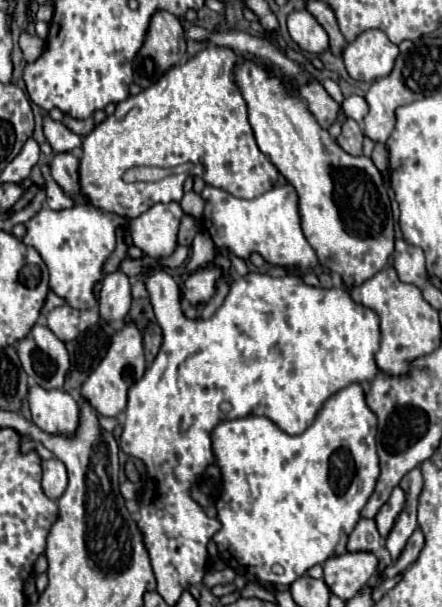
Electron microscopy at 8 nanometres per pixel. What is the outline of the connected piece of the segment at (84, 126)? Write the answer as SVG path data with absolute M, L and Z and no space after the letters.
M65 115L63 117L63 125L67 127L67 129L71 129L73 133L77 133L79 137L85 137L85 135L89 135L91 131L93 131L93 127L95 127L95 121L89 117L89 119L83 119L83 121L79 121L79 119L73 119L73 117L69 117L69 115Z

